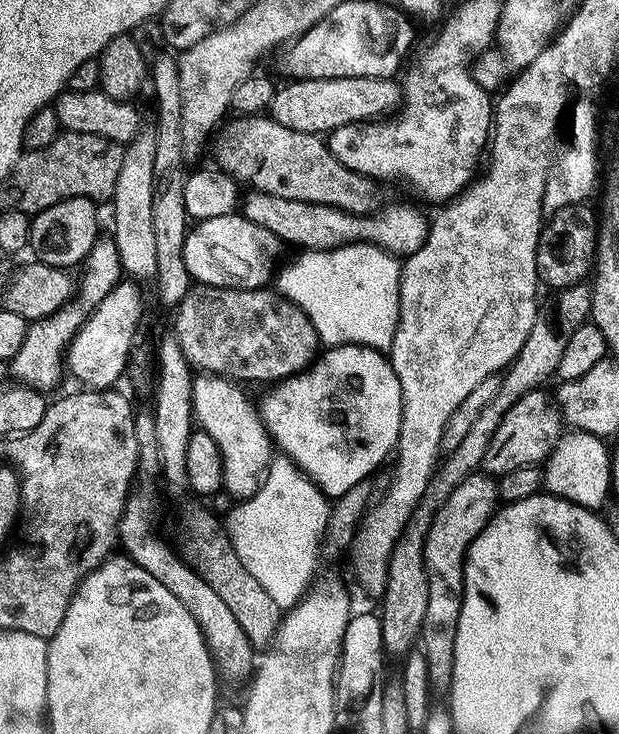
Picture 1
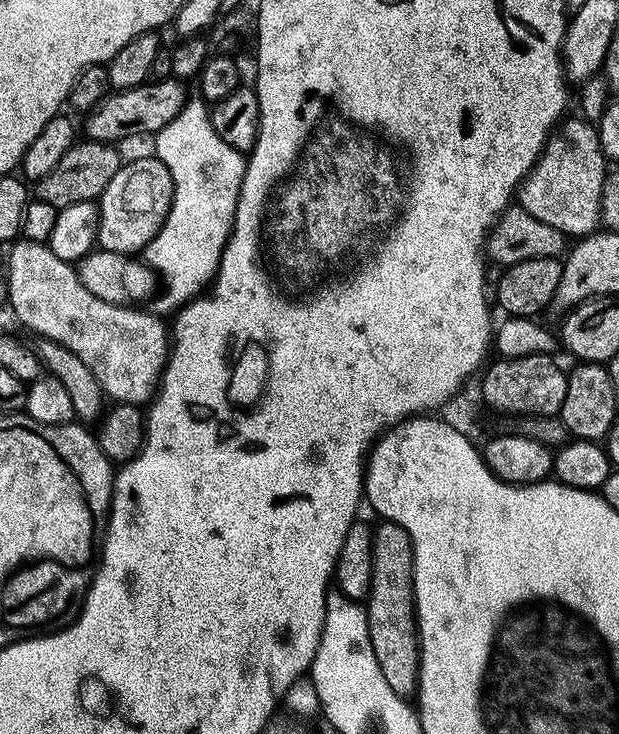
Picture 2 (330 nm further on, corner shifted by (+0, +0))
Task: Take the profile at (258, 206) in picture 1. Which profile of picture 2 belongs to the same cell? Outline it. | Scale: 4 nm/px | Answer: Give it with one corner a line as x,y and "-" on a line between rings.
148,154
146,158
136,158
130,162
121,163
119,170
111,176
110,182
107,183
98,197
100,222
98,224
97,245
105,252
131,256
141,253
165,224
172,200
173,176
161,160

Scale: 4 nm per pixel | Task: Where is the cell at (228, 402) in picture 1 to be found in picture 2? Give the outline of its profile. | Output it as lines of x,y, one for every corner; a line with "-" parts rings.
20,238
17,239
8,249
10,250
8,252
8,272
6,272
8,287
7,303
9,305
12,304
13,314
16,315
30,331
37,332
35,334
37,337
58,342
62,346
66,346
66,350
74,350
74,354
78,354
78,358
82,358
82,362
86,362
86,366
90,366
90,371
93,372
94,378
98,378
98,382
102,386
104,395
109,401
118,404
134,404
137,406
147,405
149,401
155,397
159,389
161,379
164,375
164,365
167,364
170,355
169,325
167,323
164,325
163,322
160,321
163,319
161,319
159,315
153,314
151,311
145,310
145,312
139,312
139,310
136,309
139,307
111,304
102,298
98,298
94,294
90,294
90,290
86,290
86,286
82,286
79,271
77,271
71,263
63,261
62,258
58,258
57,255
52,253
47,243
39,244
33,240

